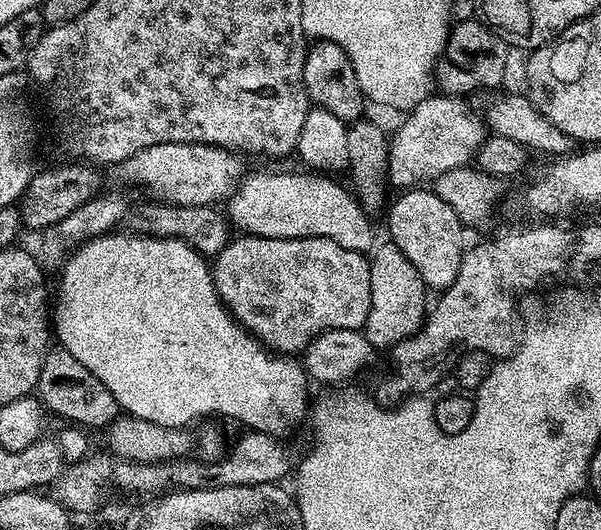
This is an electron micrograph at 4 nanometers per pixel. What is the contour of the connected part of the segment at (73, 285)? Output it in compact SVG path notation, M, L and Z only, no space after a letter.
M111 230L106 235L103 236L94 236L89 240L83 240L82 243L79 243L77 247L73 249L67 255L64 263L61 265L60 271L62 271L62 281L58 284L58 305L53 305L52 308L52 332L56 337L58 335L57 343L61 347L66 349L68 354L72 354L72 358L76 358L76 362L84 362L84 366L88 366L88 370L92 370L92 374L96 374L96 378L100 378L100 382L104 382L104 386L114 395L116 402L118 403L119 409L123 413L135 416L141 420L147 420L153 424L159 424L165 428L186 428L190 426L190 423L193 420L198 420L197 422L205 421L207 418L214 418L214 415L217 414L218 408L226 408L226 412L234 420L239 420L242 424L247 424L245 427L247 429L256 431L256 432L268 432L272 436L281 437L282 432L286 432L289 428L294 428L298 424L298 420L307 419L308 408L306 412L306 384L308 385L308 377L306 375L306 369L302 367L301 363L297 359L291 358L286 354L279 354L277 352L272 352L270 349L265 348L265 346L258 341L255 336L250 335L246 329L238 325L237 320L231 316L230 311L222 305L222 300L216 294L214 289L214 278L212 275L211 265L208 263L207 257L201 256L199 252L194 249L192 246L188 246L182 240L176 240L173 236L143 236L141 234L135 234L135 236L124 236L122 233L118 232L119 230Z

